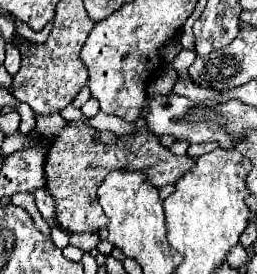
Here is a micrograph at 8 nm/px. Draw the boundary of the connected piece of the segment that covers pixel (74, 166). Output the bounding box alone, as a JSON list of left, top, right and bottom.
[43,115,191,233]

